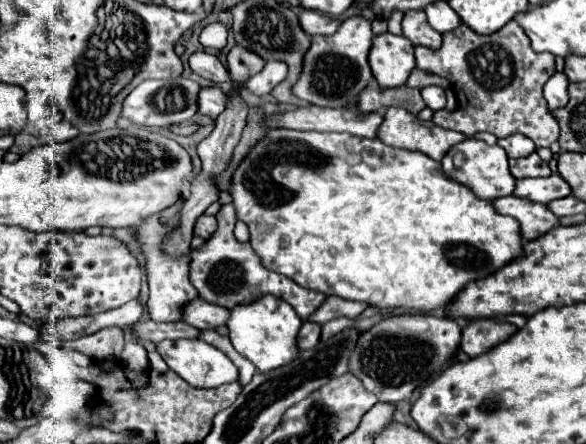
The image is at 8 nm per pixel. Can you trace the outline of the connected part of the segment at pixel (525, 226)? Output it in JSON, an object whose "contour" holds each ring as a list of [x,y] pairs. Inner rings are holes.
{"contour":[[[504,196],[498,200],[492,200],[492,206],[498,214],[512,216],[520,224],[520,236],[524,240],[534,240],[554,226],[558,226],[558,218],[548,212],[546,206],[518,198],[518,196]]]}

